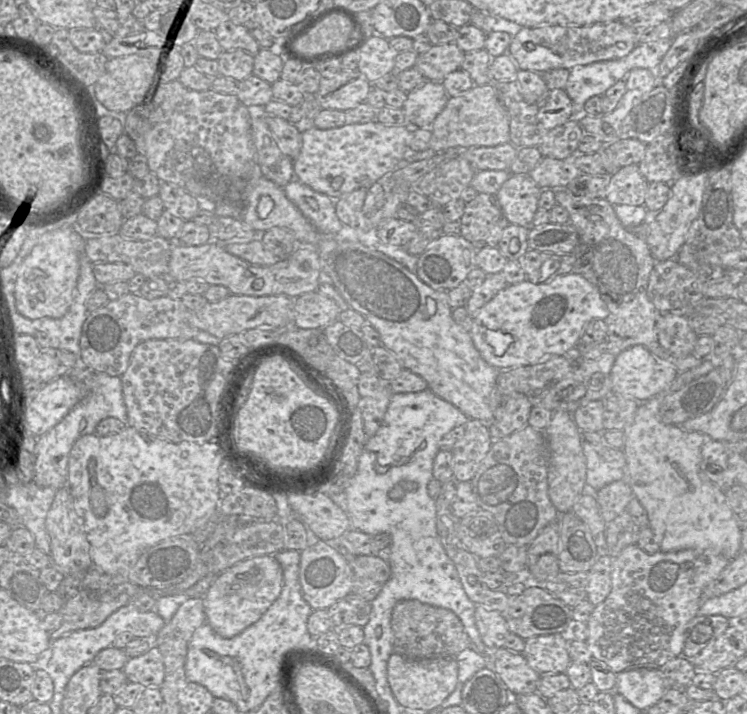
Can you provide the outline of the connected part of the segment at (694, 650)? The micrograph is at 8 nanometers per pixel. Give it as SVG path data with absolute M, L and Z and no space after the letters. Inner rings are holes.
M697 615L687 625L682 656L698 655L729 627L729 619L722 615Z

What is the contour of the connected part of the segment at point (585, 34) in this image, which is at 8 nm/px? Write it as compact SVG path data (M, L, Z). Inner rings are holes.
M622 21L597 23L588 26L541 26L522 28L512 36L507 54L519 71L544 74L550 70L585 66L601 61L621 59L638 45L637 30Z

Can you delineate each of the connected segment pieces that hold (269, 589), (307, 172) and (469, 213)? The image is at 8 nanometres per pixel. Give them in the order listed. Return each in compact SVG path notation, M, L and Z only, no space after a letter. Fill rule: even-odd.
M273 555L243 560L219 574L203 596L206 623L220 636L232 638L260 619L278 598L282 586L282 567Z
M377 121L332 129L312 127L302 132L301 151L293 160L295 179L333 200L370 187L405 163L412 129L409 125L391 126Z
M478 194L465 204L459 224L459 235L477 250L497 248L504 229L510 225L497 196L490 194Z

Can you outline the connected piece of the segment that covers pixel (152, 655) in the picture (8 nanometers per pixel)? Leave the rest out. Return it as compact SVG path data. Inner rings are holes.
M156 646L152 647L140 656L129 658L122 671L129 682L159 688L165 677L162 654Z

